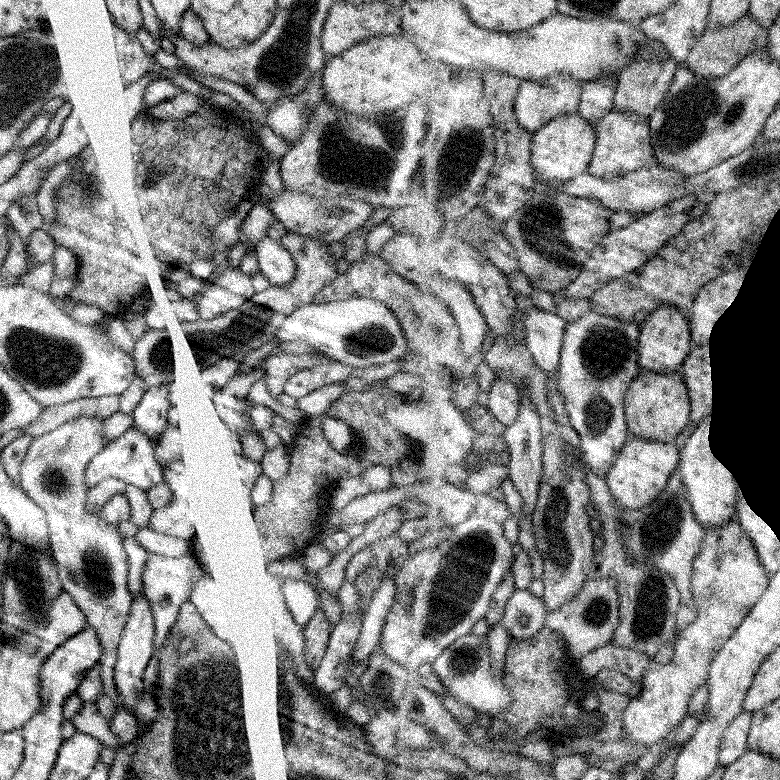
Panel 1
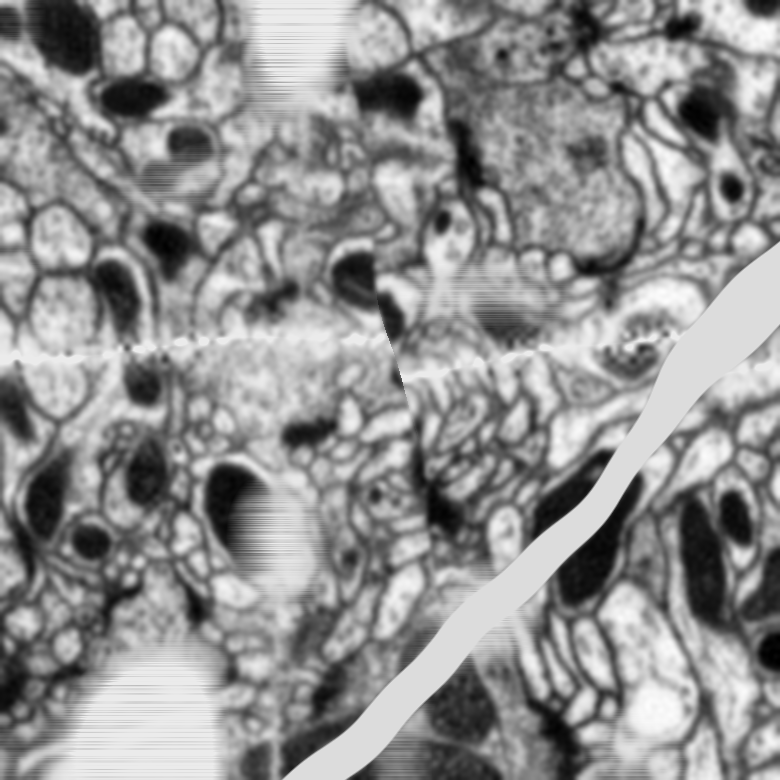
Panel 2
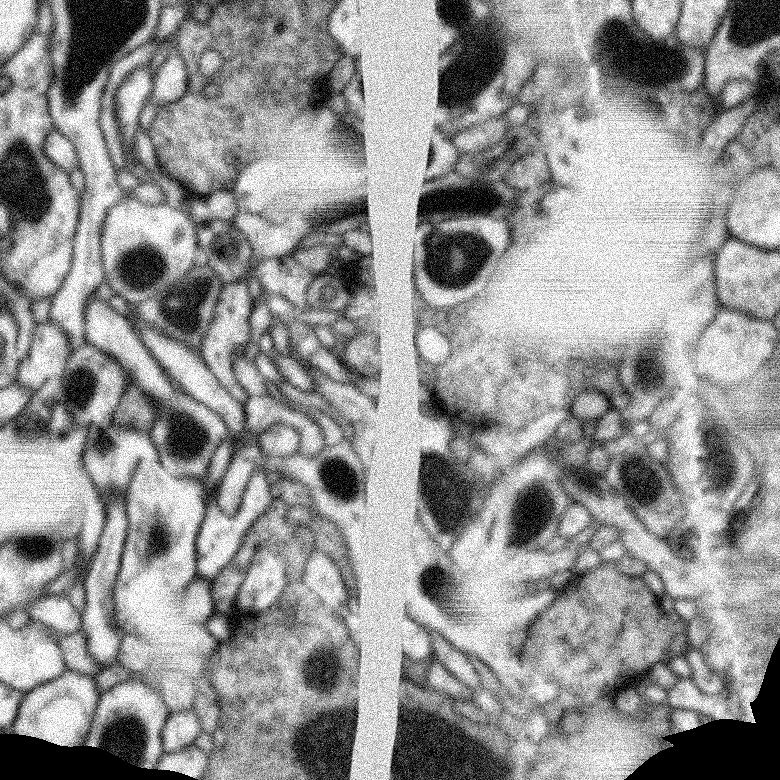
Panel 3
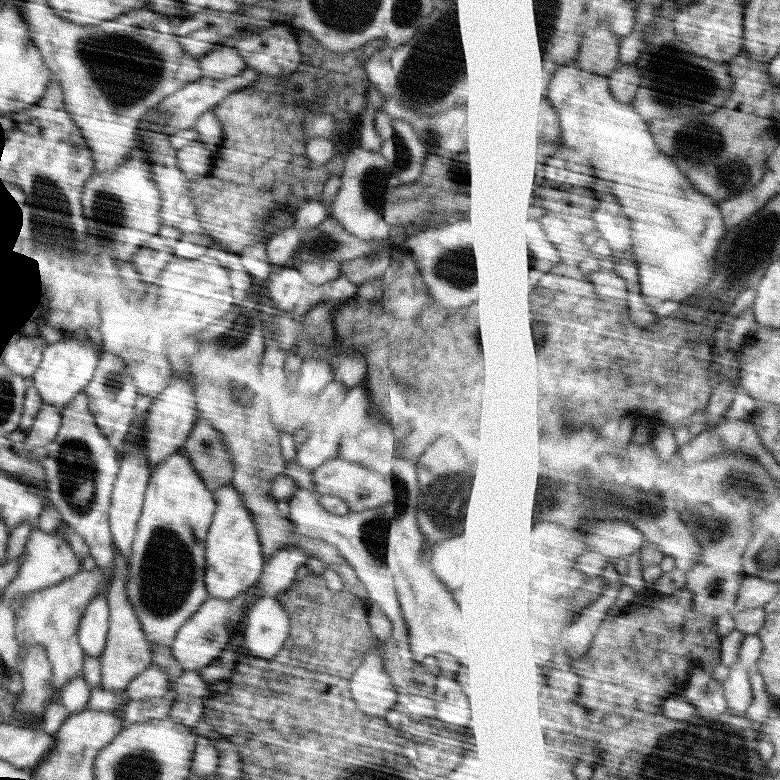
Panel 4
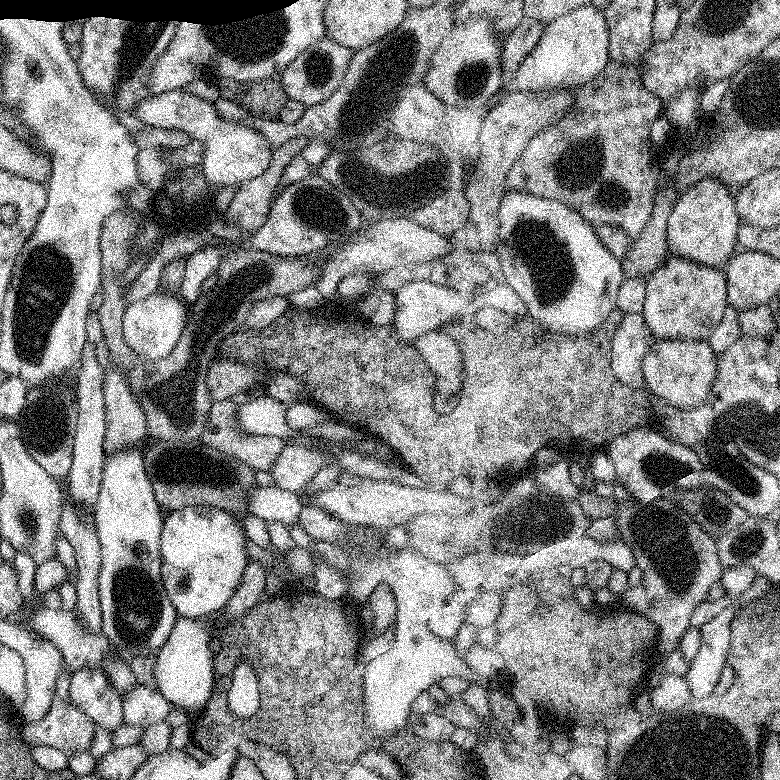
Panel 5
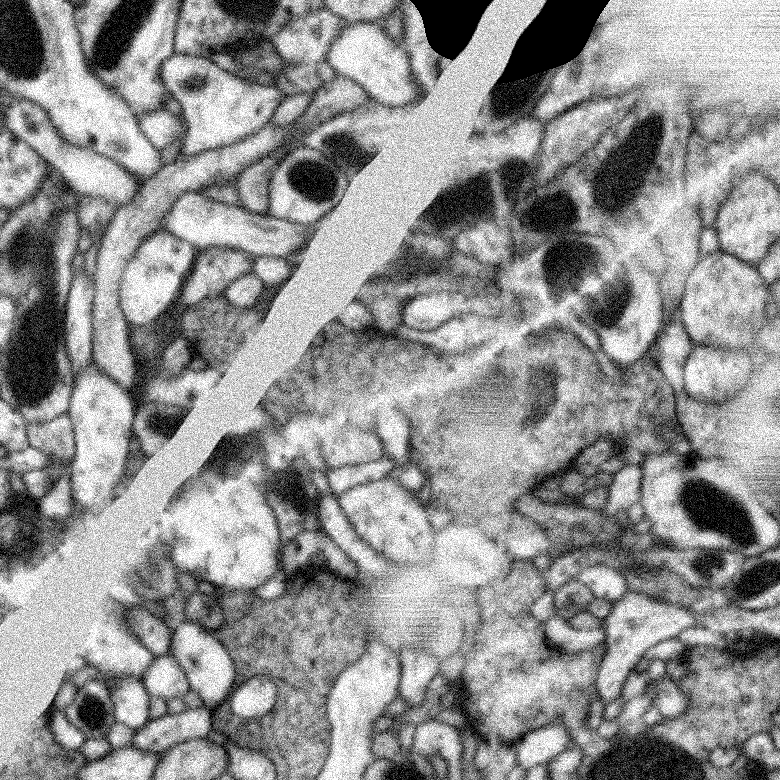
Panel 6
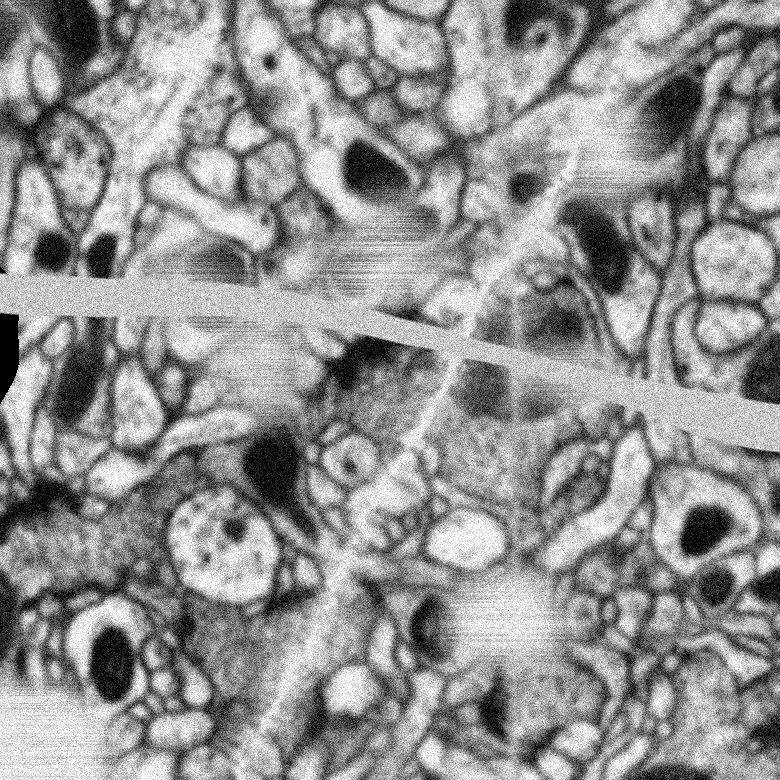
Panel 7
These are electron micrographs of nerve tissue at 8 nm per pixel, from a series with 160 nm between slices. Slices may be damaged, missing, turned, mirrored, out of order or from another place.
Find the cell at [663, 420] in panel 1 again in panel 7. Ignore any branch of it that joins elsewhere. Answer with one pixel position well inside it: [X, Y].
[733, 263]

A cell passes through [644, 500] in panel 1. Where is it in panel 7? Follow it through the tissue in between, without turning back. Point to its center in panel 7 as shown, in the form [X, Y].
[725, 327]

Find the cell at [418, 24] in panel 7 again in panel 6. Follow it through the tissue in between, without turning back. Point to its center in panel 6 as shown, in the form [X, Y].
[363, 53]

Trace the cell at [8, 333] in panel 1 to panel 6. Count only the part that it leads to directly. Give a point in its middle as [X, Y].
[151, 283]

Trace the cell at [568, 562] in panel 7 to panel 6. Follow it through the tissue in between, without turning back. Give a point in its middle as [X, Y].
[626, 489]

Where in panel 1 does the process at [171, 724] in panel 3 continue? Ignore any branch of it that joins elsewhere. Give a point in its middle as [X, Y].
[77, 756]

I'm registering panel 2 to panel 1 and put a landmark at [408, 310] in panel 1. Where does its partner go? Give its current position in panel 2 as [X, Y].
[319, 246]

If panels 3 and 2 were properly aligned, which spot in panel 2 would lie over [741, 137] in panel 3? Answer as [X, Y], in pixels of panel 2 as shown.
[76, 155]

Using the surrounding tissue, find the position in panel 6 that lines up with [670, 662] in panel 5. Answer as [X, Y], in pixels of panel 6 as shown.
[637, 689]

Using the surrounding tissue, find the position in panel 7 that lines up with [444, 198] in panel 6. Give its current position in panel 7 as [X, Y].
[449, 169]

